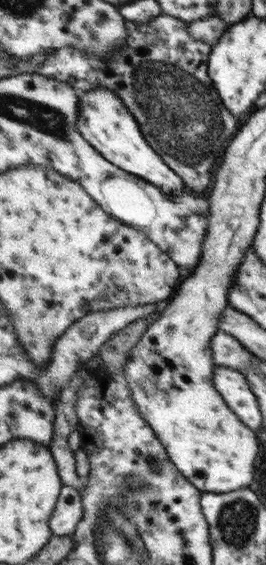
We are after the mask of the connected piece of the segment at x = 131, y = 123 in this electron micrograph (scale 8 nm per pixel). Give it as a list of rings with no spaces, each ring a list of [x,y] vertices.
[[[107,85],[94,86],[87,92],[81,92],[79,129],[85,140],[92,144],[97,152],[104,155],[105,160],[112,161],[117,168],[133,173],[155,185],[159,185],[165,193],[173,197],[181,197],[188,191],[184,180],[167,162],[152,148],[144,136],[136,117],[132,115],[123,99]]]

